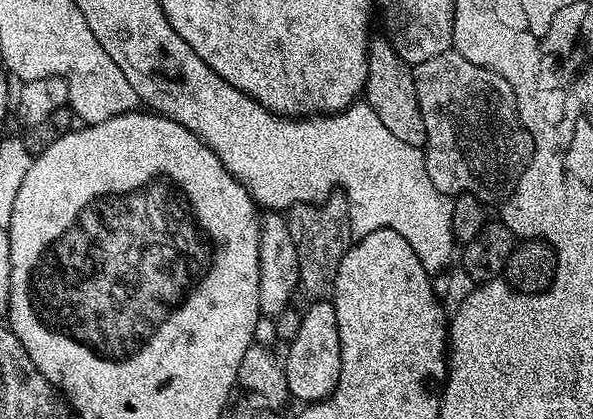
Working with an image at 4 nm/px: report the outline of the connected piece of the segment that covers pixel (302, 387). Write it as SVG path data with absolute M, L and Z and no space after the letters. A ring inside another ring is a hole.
M314 299L298 325L298 334L290 341L290 350L284 356L286 392L291 398L313 403L322 401L338 388L340 379L340 327L336 323L333 300Z

